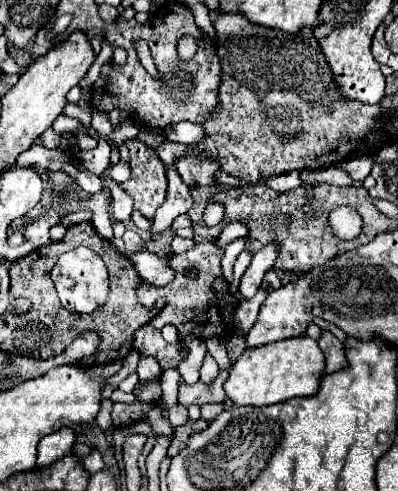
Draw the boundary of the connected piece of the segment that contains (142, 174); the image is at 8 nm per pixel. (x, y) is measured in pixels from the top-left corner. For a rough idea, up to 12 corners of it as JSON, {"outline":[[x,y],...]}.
{"outline":[[127,140],[131,178],[121,186],[135,210],[153,220],[165,202],[163,162],[143,142]]}

